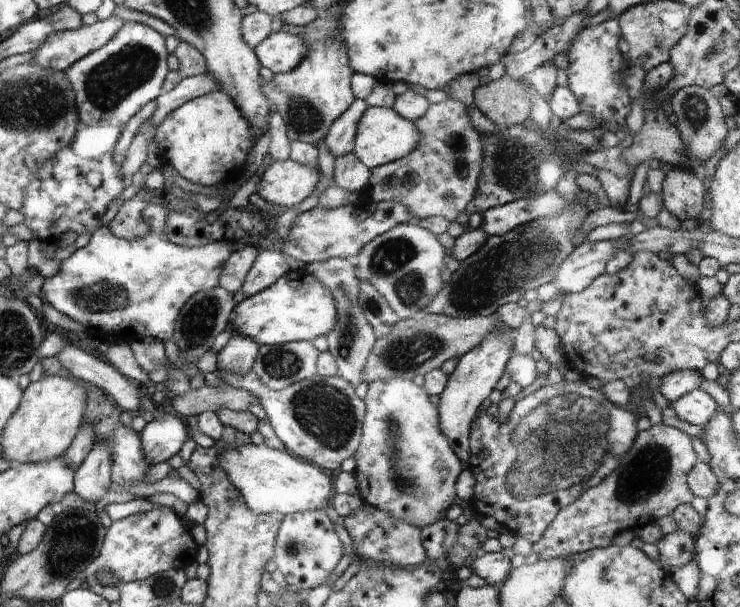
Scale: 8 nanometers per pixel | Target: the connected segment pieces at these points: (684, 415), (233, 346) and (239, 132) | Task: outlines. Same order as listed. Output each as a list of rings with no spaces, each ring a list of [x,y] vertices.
[[[694,389],[681,396],[672,403],[672,406],[681,421],[701,427],[706,426],[719,409],[719,404],[701,389]]]
[[[232,334],[226,346],[217,353],[217,370],[246,374],[253,370],[259,344],[244,335]]]
[[[222,90],[193,98],[173,110],[158,125],[153,140],[162,161],[173,165],[182,178],[213,187],[227,182],[228,175],[245,164],[256,141],[249,120],[232,97]]]

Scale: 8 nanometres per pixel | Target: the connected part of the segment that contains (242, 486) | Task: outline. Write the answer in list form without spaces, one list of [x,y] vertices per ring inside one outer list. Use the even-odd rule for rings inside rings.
[[[250,442],[221,450],[219,463],[254,514],[278,512],[291,515],[325,509],[334,492],[330,477],[318,466],[294,456],[288,450],[270,448],[266,443],[256,445]]]

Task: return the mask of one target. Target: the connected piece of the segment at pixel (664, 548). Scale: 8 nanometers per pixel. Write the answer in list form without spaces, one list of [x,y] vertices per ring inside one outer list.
[[[680,530],[663,535],[657,542],[660,563],[669,569],[681,567],[695,558],[695,537]]]

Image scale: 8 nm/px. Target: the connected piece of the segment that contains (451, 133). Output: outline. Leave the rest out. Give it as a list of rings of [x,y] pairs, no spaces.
[[[450,98],[432,103],[424,116],[413,123],[420,133],[417,148],[401,159],[371,168],[363,196],[374,202],[401,202],[412,217],[440,216],[450,224],[456,222],[476,192],[483,161],[483,134],[474,128],[465,104]]]

